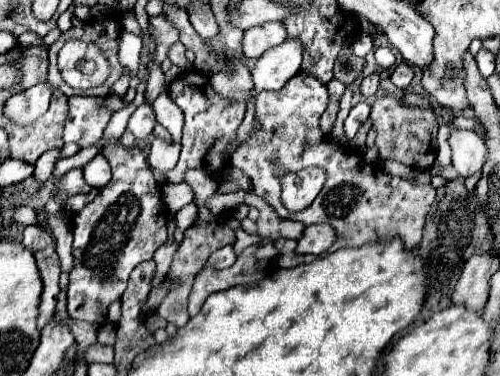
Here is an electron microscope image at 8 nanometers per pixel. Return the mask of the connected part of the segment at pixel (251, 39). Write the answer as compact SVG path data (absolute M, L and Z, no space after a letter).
M266 22L244 32L242 48L250 58L260 58L262 52L286 42L286 28L282 22Z

